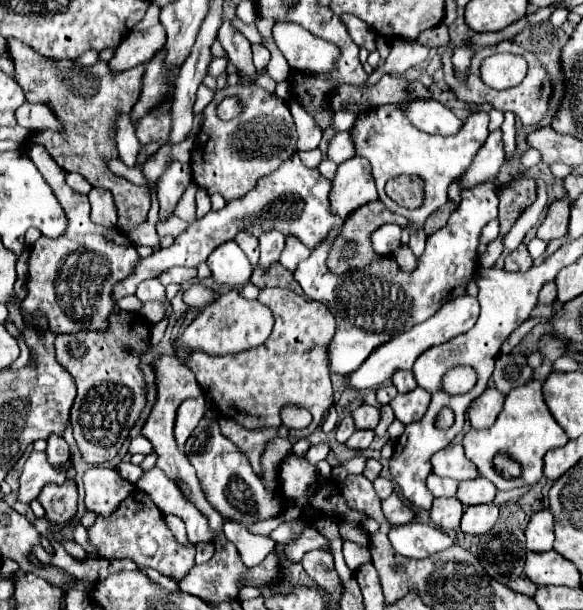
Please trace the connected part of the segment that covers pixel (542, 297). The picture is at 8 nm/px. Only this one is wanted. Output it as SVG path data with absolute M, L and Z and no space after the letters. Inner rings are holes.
M554 281L546 283L540 290L538 296L538 304L550 305L555 302L557 298L557 287Z

